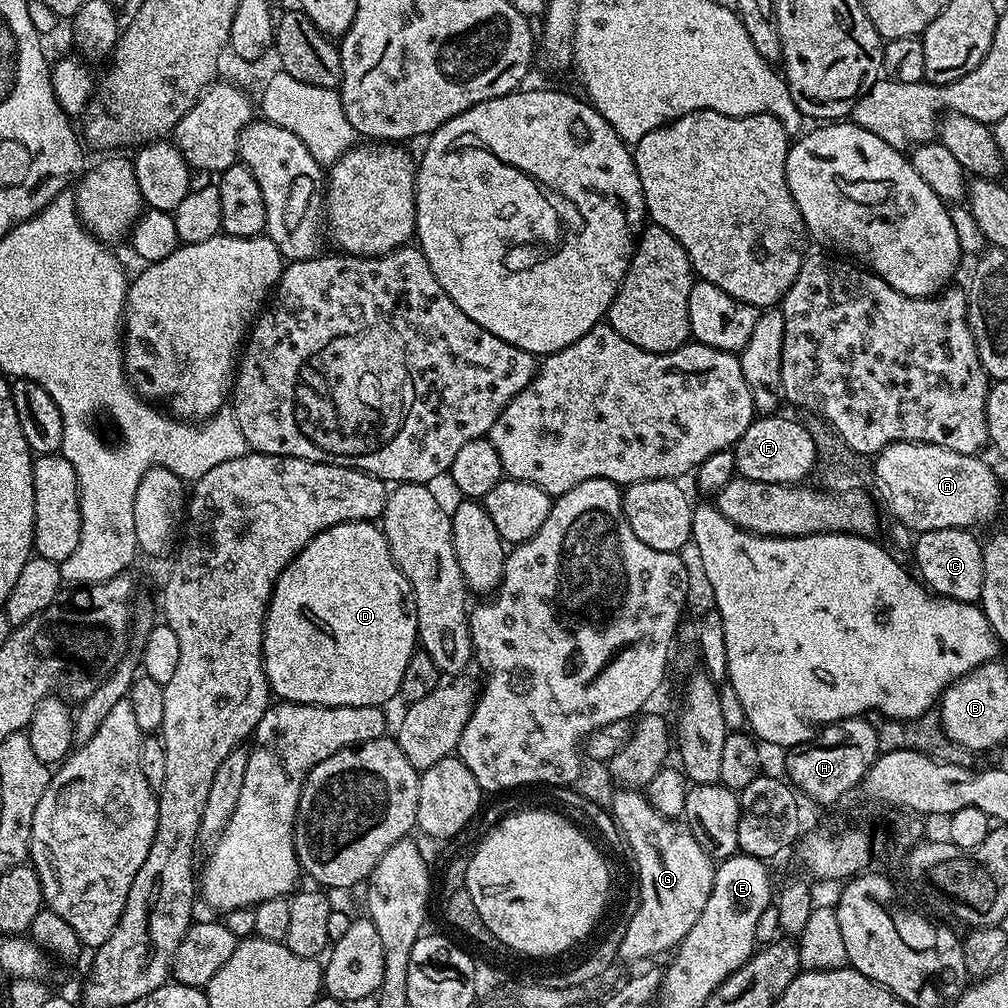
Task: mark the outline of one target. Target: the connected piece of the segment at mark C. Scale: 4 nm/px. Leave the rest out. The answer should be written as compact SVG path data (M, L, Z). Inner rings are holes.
M943 528L921 532L914 540L914 553L916 552L916 568L919 579L935 595L945 596L948 600L957 600L963 604L974 604L979 601L982 594L982 550L981 541L976 540L977 533L967 528Z

